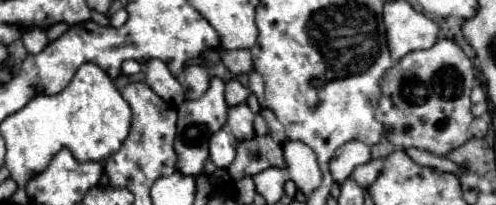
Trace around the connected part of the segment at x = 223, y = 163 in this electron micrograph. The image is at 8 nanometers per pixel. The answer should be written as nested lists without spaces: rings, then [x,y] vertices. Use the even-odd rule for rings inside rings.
[[[221,129],[209,139],[209,159],[215,163],[215,167],[227,169],[235,159],[235,147],[237,139],[233,139],[233,133]]]

